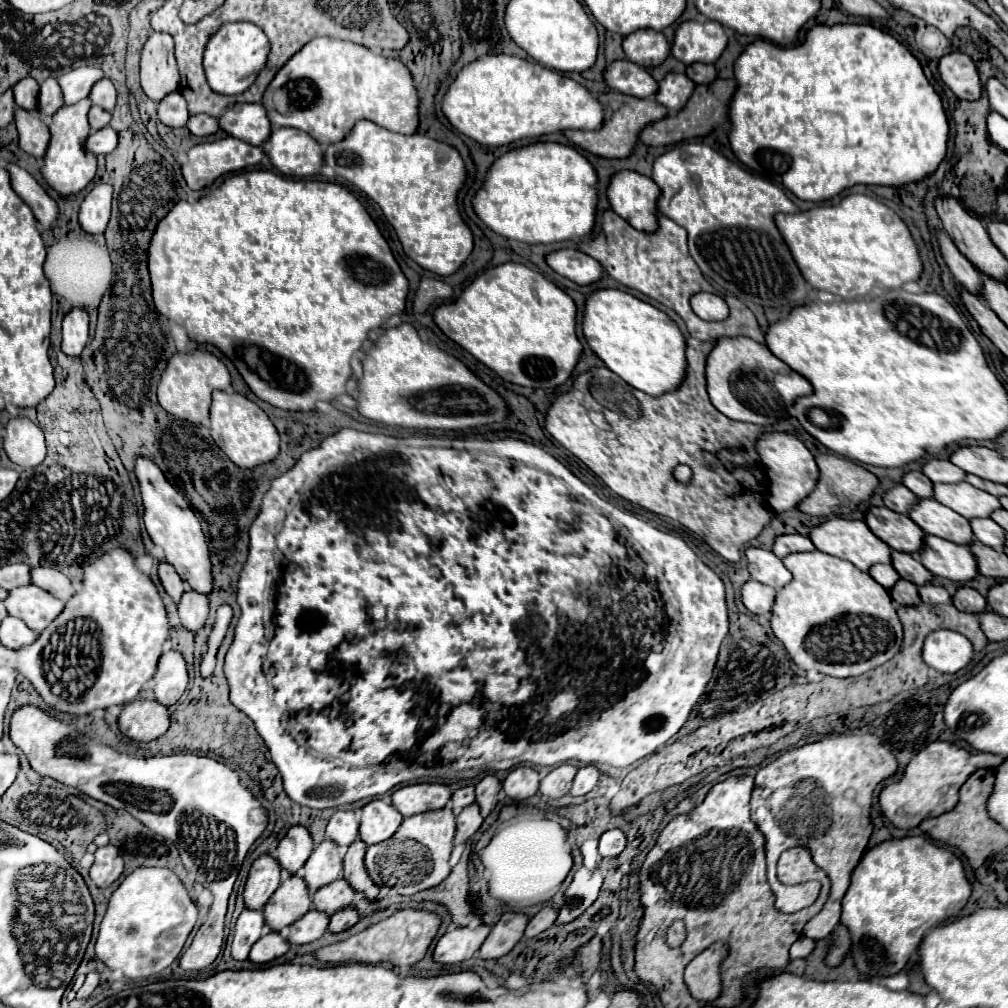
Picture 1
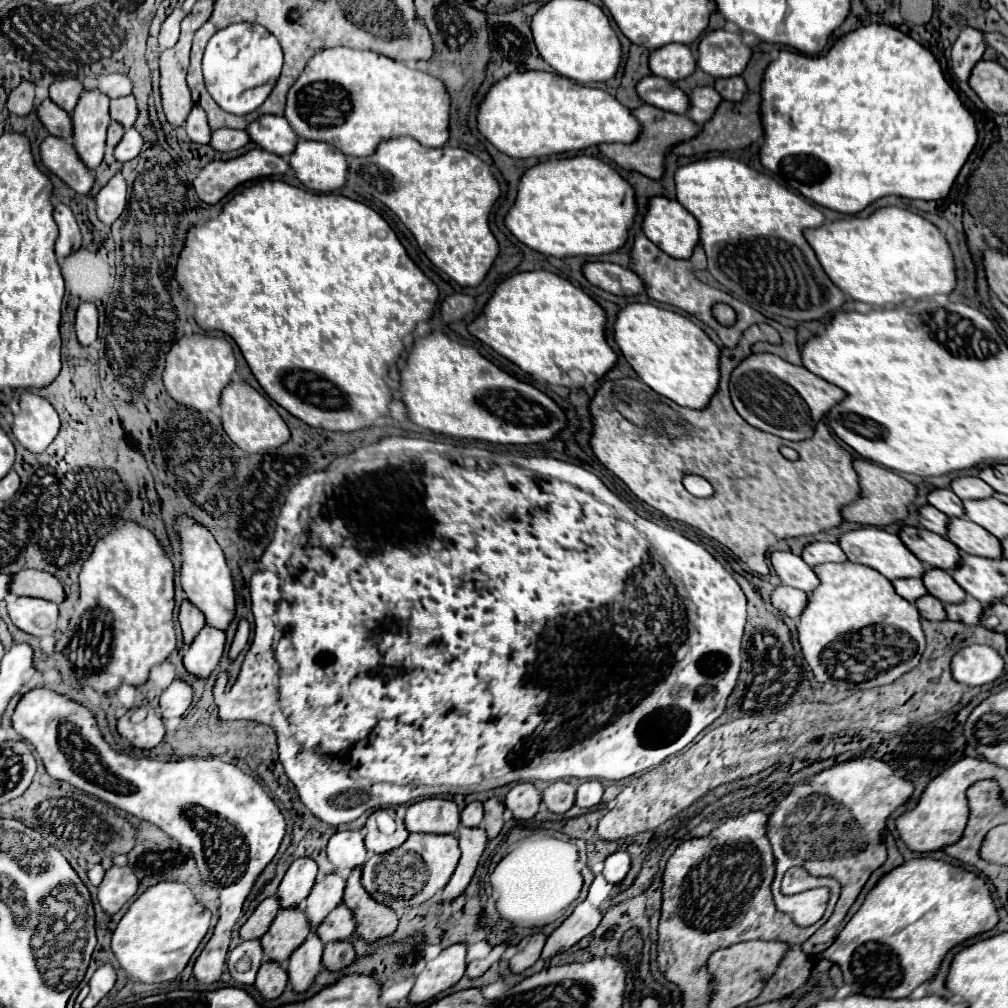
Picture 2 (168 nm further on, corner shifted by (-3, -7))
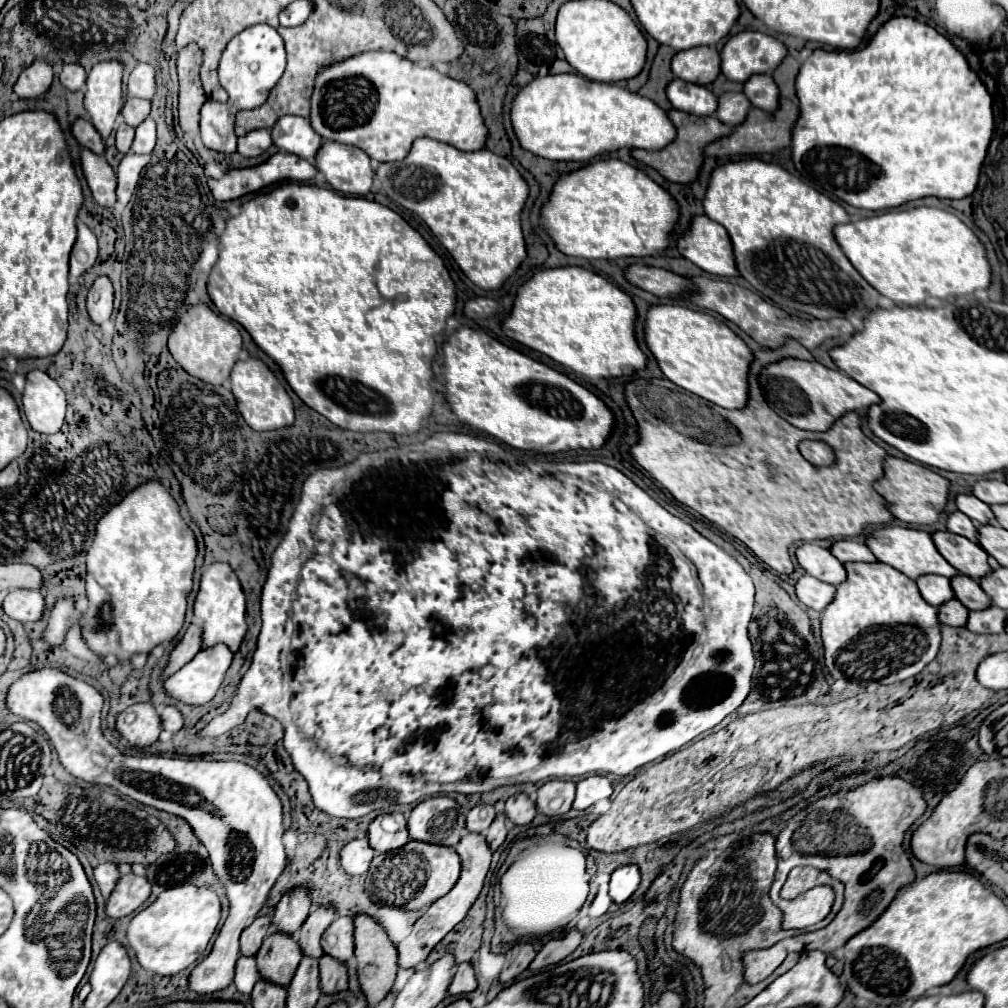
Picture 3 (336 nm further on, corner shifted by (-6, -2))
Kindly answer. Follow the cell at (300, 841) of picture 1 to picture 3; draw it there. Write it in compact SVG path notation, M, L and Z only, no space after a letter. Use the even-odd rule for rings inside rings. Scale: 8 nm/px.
M298 887L282 897L282 901L278 903L278 907L274 911L272 925L276 927L278 933L294 935L298 931L298 927L306 921L310 907L312 907L312 901L310 901L308 891Z

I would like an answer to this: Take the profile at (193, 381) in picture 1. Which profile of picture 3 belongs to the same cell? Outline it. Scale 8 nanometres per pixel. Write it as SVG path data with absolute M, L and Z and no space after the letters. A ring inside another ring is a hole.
M196 303L190 305L188 311L178 319L174 325L170 337L168 337L168 349L174 355L174 359L194 377L220 387L228 383L230 371L234 363L238 361L238 353L242 349L242 335L230 319L216 313L208 303Z

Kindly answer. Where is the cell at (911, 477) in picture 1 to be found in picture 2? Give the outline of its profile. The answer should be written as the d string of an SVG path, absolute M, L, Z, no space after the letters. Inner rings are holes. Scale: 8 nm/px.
M933 488L927 494L927 500L931 506L935 506L937 510L941 510L943 514L947 514L949 518L953 516L963 516L963 504L961 500L951 492L951 488Z

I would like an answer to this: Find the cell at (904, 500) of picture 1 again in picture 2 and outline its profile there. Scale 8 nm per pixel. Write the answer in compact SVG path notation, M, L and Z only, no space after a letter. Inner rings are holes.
M925 504L917 510L917 518L919 518L919 524L939 536L945 536L945 530L947 530L947 516L943 512L939 512L937 508L933 508L931 504Z

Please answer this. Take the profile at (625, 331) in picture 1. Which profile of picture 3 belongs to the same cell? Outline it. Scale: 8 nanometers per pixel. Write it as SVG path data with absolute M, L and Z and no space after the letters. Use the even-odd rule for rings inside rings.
M656 305L656 307L652 307L652 309L648 311L648 319L646 319L646 343L648 343L650 351L654 353L654 357L658 359L658 365L660 365L662 373L664 373L672 383L676 383L676 385L684 387L686 391L690 391L690 393L694 393L694 395L700 395L702 399L712 401L712 403L716 403L716 405L720 405L720 407L724 407L724 409L742 409L742 407L746 407L746 403L748 403L748 373L750 373L750 365L752 365L752 361L754 361L754 353L752 353L752 349L750 349L724 321L712 317L710 313L694 311L694 309L680 307L680 305Z

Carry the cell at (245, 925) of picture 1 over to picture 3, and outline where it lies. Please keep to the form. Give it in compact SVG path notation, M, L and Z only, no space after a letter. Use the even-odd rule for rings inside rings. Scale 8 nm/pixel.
M240 957L236 963L236 977L234 977L234 985L240 993L248 995L252 991L252 987L258 981L258 969L256 969L256 959L254 957Z

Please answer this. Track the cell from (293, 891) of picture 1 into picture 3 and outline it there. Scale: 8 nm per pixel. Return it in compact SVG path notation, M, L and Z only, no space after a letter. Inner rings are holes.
M270 933L264 939L260 951L256 953L260 979L266 979L280 987L288 987L300 959L302 951L298 949L296 937L284 933Z

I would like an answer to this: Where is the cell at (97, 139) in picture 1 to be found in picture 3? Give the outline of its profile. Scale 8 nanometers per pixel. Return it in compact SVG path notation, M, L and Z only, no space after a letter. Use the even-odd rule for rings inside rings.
M148 117L144 119L144 123L136 127L132 153L152 153L154 145L156 145L156 123Z

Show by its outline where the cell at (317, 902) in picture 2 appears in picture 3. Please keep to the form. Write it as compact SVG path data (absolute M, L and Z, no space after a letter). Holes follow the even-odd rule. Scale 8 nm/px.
M320 905L310 911L308 919L298 931L298 945L304 957L312 957L318 961L324 955L320 947L320 937L332 921L334 921L334 909L330 909L330 905Z

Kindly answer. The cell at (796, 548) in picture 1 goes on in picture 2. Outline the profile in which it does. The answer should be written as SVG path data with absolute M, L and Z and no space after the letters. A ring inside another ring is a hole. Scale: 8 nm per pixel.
M811 542L801 552L803 562L817 566L823 562L845 562L845 556L837 544L831 542Z

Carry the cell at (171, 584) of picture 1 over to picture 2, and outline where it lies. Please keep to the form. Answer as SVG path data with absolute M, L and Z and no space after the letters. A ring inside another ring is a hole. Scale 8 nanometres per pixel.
M183 598L181 606L179 606L179 624L181 624L181 630L183 630L185 646L193 642L193 638L197 636L197 632L205 624L203 612L199 612L199 608L195 608L187 598Z

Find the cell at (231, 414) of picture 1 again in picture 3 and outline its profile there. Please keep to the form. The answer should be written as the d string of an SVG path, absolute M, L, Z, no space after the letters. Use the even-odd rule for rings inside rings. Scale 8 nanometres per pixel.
M248 357L246 361L238 361L232 369L232 393L238 401L238 411L242 411L244 421L254 431L272 431L290 427L294 423L294 405L286 391L284 379L276 375L264 361L256 357Z

